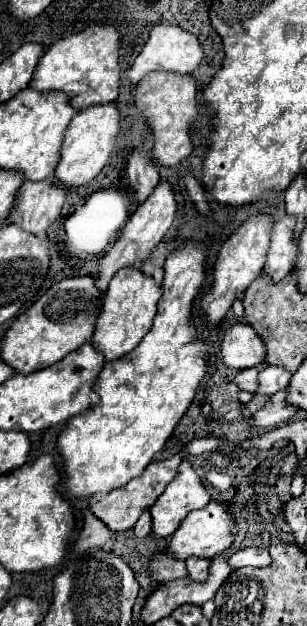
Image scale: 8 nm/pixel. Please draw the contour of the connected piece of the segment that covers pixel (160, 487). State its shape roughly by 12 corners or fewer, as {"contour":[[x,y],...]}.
{"contour":[[196,439],[100,497],[90,511],[110,531],[128,531],[178,475],[186,457],[216,451],[220,439]]}

